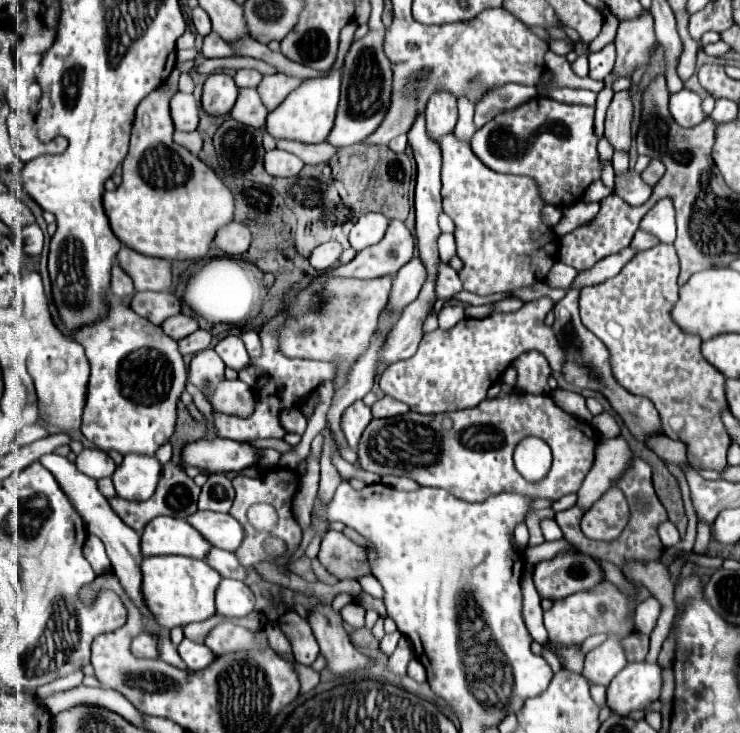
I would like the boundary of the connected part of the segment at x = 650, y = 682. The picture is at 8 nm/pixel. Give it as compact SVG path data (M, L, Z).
M632 662L610 682L606 690L606 706L618 716L628 716L658 700L660 688L662 668L658 662Z

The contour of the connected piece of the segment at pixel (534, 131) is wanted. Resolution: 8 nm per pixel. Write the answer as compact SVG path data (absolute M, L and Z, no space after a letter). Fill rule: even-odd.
M536 96L512 112L504 112L480 128L472 140L472 152L492 170L522 174L538 182L540 194L552 206L564 208L580 200L586 188L602 176L602 160L596 150L594 108L560 104L552 98Z

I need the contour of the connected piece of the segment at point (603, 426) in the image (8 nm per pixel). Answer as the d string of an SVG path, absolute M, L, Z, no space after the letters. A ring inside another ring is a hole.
M602 412L602 414L594 416L592 426L596 428L600 438L616 438L620 434L620 424L616 422L616 418L610 412Z

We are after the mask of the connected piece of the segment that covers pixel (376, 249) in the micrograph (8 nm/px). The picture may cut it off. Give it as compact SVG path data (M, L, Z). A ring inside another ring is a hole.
M390 220L384 238L360 250L346 266L338 266L328 276L352 276L352 278L380 278L384 274L396 274L414 256L414 236L402 220Z

